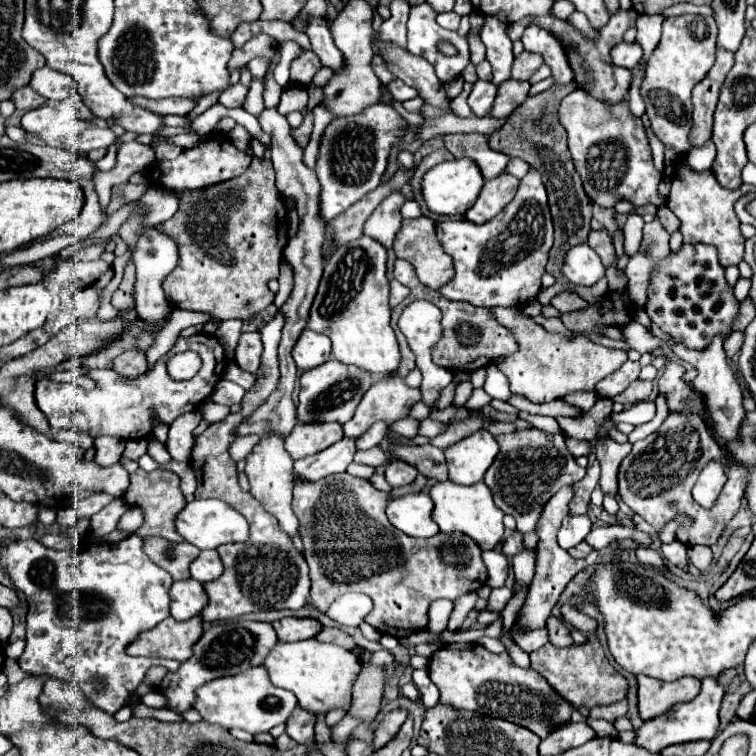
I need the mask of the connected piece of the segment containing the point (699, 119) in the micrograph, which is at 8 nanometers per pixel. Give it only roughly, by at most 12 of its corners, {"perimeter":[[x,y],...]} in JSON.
{"perimeter":[[720,48],[708,76],[692,90],[694,128],[690,142],[712,136],[718,92],[734,54]]}

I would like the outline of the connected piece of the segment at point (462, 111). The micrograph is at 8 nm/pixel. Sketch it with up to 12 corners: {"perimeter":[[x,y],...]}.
{"perimeter":[[464,82],[462,92],[450,100],[450,108],[458,118],[470,118],[466,104],[472,84]]}

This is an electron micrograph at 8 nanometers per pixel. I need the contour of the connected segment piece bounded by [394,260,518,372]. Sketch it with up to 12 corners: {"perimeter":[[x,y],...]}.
{"perimeter":[[406,260],[394,278],[404,300],[432,300],[444,314],[434,364],[474,372],[518,350],[488,308],[442,298]]}

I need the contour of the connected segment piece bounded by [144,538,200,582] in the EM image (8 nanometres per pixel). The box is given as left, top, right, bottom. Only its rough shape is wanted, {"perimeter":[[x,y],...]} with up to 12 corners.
{"perimeter":[[144,540],[144,552],[174,582],[190,578],[200,554],[188,542]]}

